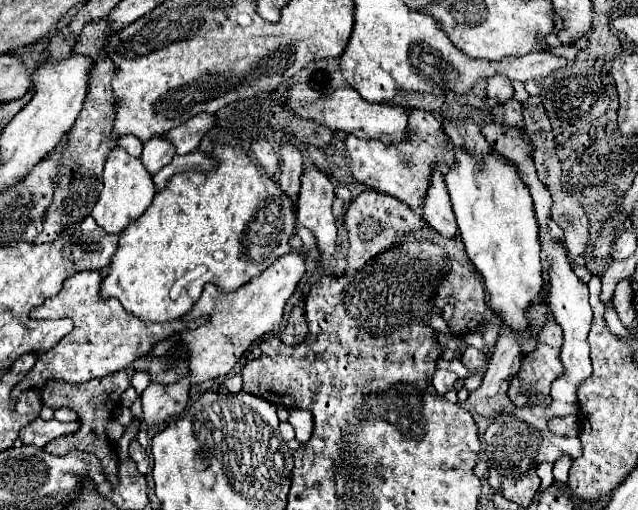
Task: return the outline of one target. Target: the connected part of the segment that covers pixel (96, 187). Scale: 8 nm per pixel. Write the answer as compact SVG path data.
M101 18L95 24L85 26L73 46L73 54L77 54L77 52L85 54L85 56L89 54L95 58L95 64L89 74L83 110L79 112L75 124L71 126L71 130L67 134L67 142L71 142L71 148L69 148L67 156L65 156L65 152L61 156L61 162L59 162L61 172L55 178L57 190L53 194L49 208L43 214L43 232L33 240L35 244L53 242L65 230L71 230L73 226L81 224L81 220L85 220L91 214L95 200L97 200L99 192L103 190L103 164L105 164L107 154L117 144L117 140L111 140L111 120L115 116L115 100L111 100L111 76L115 76L115 64L111 64L111 60L107 60L107 54L105 54L105 58L101 58L101 50L105 50L107 38L109 38L107 24L105 24L105 18Z

